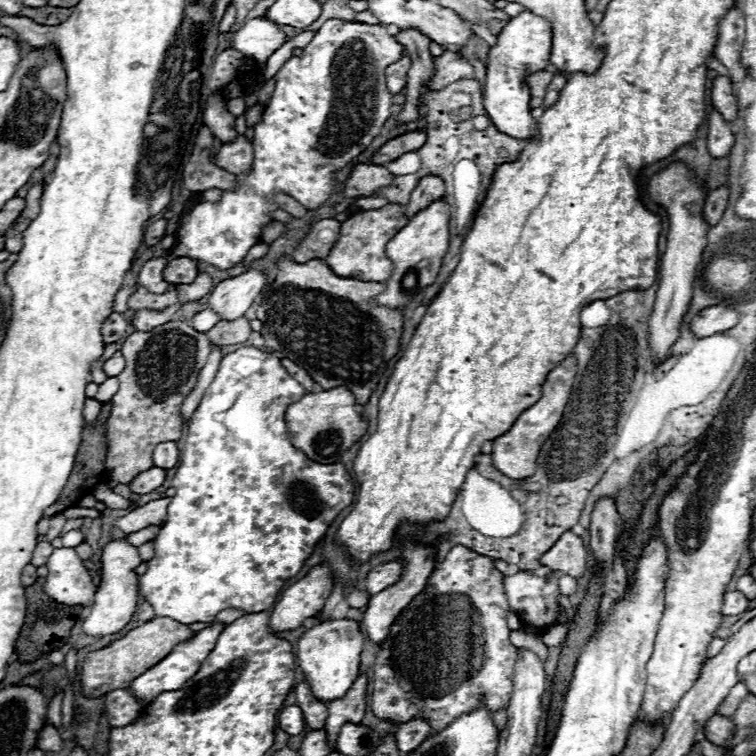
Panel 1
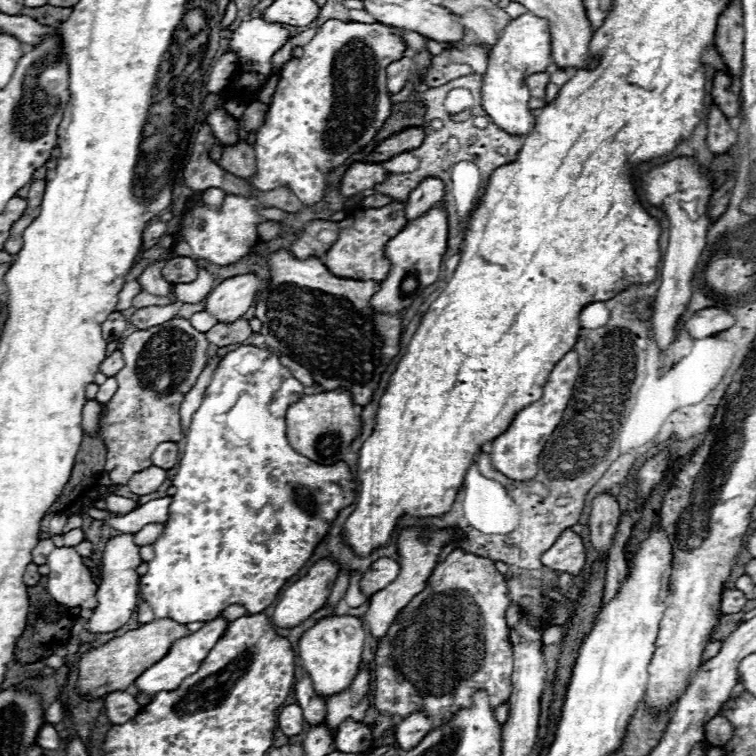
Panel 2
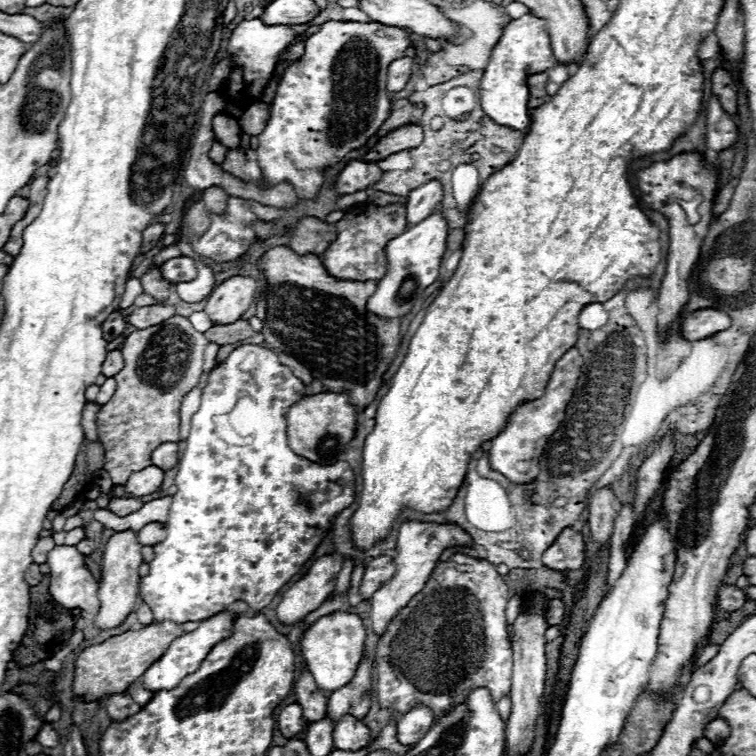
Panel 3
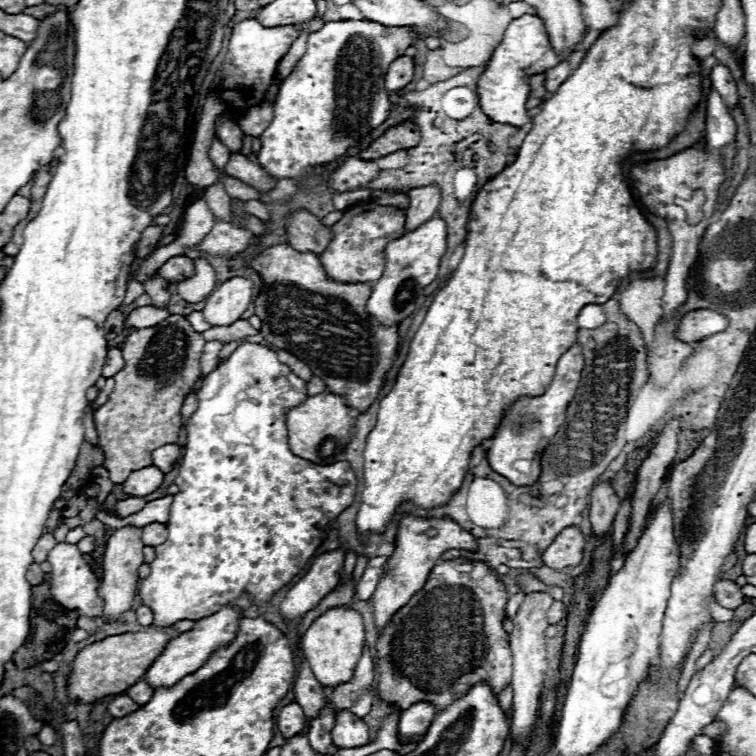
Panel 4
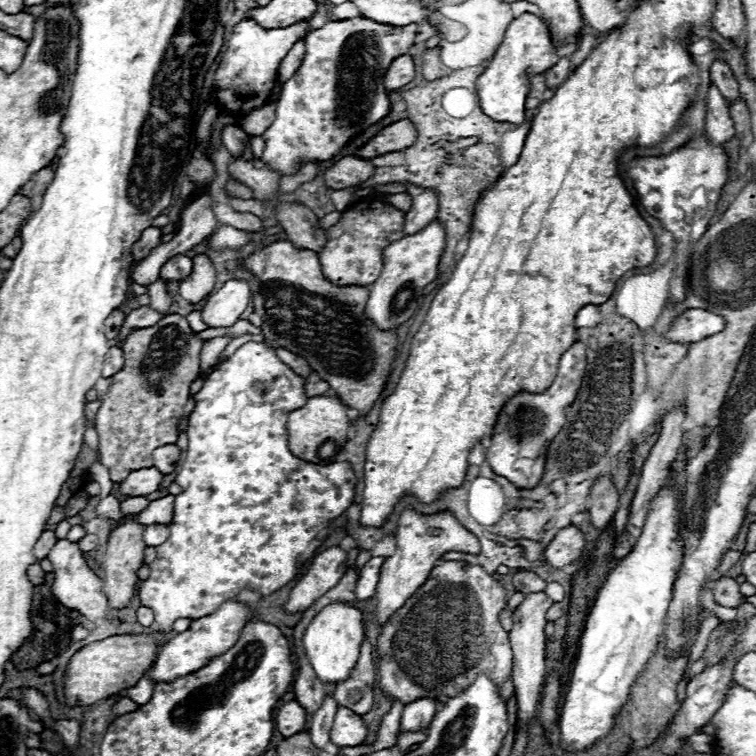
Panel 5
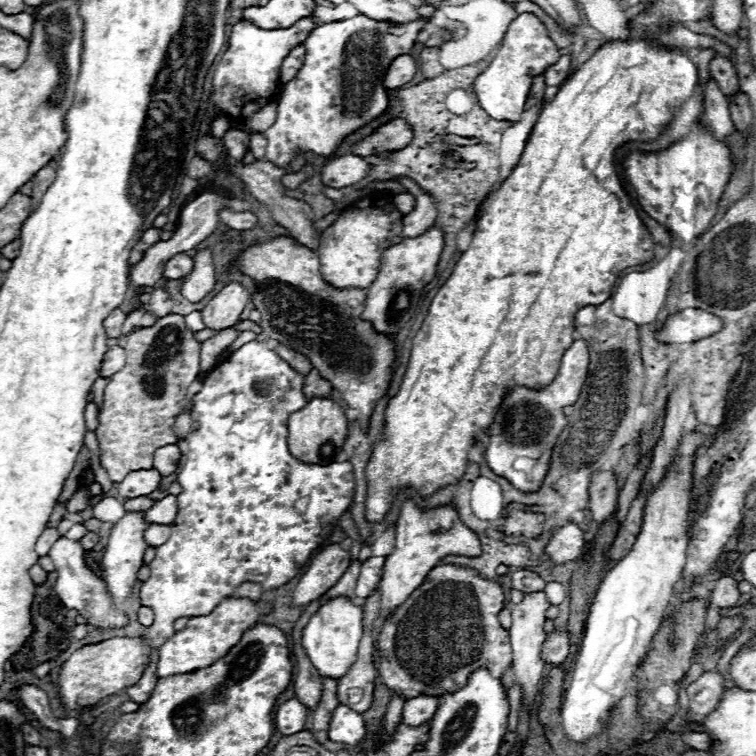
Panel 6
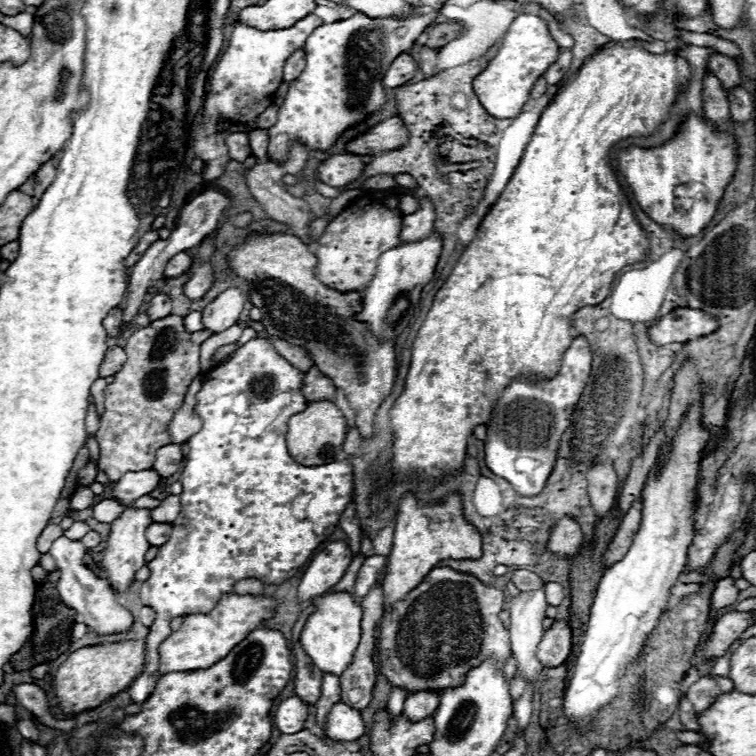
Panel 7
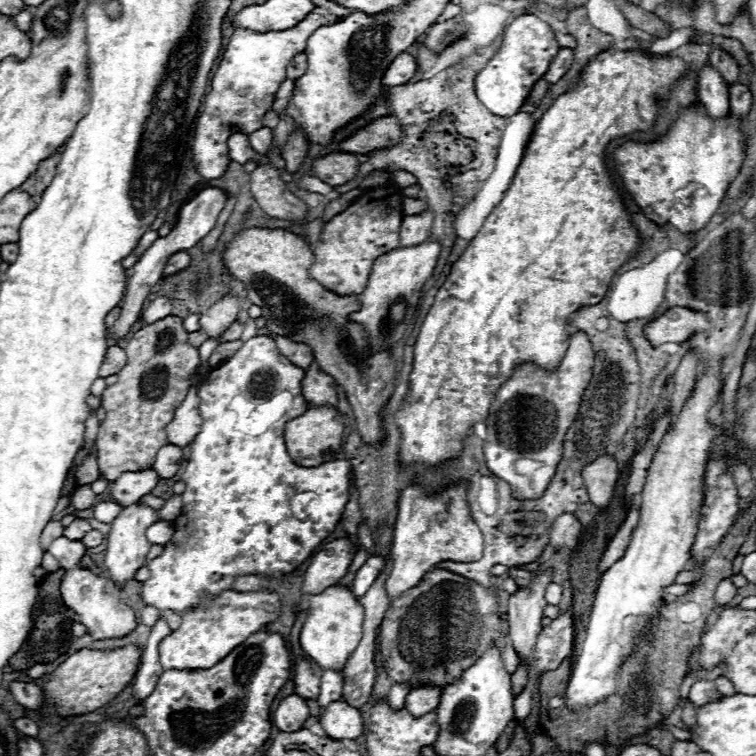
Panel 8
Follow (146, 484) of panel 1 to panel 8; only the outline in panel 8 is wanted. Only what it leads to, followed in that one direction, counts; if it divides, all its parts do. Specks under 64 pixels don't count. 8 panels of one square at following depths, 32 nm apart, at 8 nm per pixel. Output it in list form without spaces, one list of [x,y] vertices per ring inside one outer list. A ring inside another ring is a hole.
[[[142,470],[142,472],[126,472],[120,474],[110,484],[110,496],[120,506],[134,504],[138,498],[148,494],[158,484],[158,474],[154,470]]]

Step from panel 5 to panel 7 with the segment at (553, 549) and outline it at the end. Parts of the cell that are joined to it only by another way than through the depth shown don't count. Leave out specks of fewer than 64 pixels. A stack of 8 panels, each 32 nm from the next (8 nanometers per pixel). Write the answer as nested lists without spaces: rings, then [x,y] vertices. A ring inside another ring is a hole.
[[[564,516],[550,530],[548,548],[556,556],[568,556],[568,558],[572,558],[572,556],[578,554],[580,546],[582,546],[582,530],[580,530],[580,524],[574,518]]]

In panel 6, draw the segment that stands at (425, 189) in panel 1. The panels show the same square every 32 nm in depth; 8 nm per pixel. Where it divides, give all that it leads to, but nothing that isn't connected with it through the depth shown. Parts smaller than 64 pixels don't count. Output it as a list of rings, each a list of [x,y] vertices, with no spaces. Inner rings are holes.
[[[400,178],[398,180],[416,200],[416,208],[404,216],[404,228],[402,228],[402,238],[416,238],[422,236],[426,230],[436,220],[436,204],[430,194],[424,194],[418,184],[414,184],[410,178]]]

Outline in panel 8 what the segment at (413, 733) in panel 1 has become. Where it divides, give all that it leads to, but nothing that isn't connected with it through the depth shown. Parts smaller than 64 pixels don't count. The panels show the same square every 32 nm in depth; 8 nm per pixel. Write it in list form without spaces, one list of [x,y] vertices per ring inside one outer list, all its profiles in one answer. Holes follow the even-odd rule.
[[[426,684],[426,686],[416,686],[408,692],[406,696],[406,708],[414,714],[414,716],[422,716],[422,714],[428,714],[432,712],[438,702],[440,702],[440,694],[442,694],[442,688],[440,686],[432,686],[432,684]]]

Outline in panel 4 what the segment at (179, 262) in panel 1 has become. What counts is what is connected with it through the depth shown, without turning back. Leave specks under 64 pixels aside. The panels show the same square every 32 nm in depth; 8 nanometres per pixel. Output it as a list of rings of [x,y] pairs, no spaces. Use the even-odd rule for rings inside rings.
[[[174,256],[160,268],[160,276],[168,282],[182,282],[192,274],[194,274],[194,260],[188,256]]]

